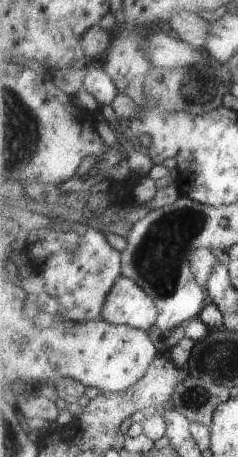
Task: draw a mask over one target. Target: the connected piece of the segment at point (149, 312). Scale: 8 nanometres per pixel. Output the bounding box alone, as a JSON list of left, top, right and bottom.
[102,276,158,331]

